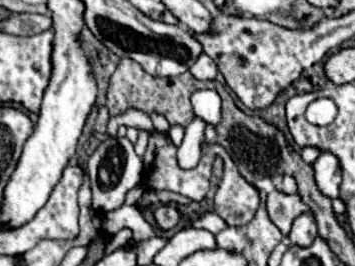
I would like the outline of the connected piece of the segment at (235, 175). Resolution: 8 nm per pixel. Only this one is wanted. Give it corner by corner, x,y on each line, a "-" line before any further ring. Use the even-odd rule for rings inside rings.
214,144
212,152
224,160
224,176
220,180
216,198
214,198
214,212
226,220
228,226
246,226
258,208
258,190
250,186
236,166
228,152
222,146

